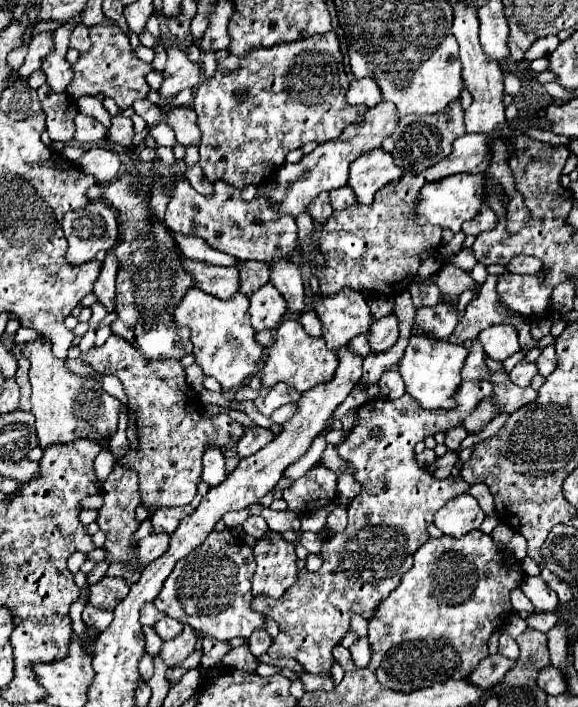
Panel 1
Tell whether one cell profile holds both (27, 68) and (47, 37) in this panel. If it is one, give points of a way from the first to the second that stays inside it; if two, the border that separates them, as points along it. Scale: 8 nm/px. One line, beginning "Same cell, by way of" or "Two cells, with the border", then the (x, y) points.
Same cell, by way of (37, 51)

